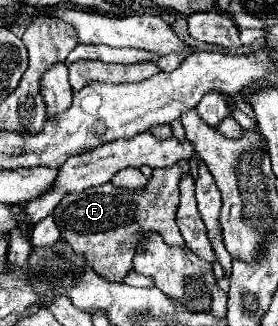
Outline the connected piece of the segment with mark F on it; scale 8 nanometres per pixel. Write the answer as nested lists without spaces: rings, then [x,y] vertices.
[[[188,160],[176,162],[176,166],[156,168],[142,192],[114,188],[108,182],[80,194],[72,194],[72,202],[68,202],[68,206],[56,206],[56,226],[76,254],[92,262],[92,270],[96,270],[96,274],[104,276],[106,282],[124,284],[124,278],[132,270],[134,248],[146,230],[160,230],[164,242],[170,246],[184,246],[184,238],[176,226],[176,206],[180,198],[178,186],[186,174],[190,174]]]

